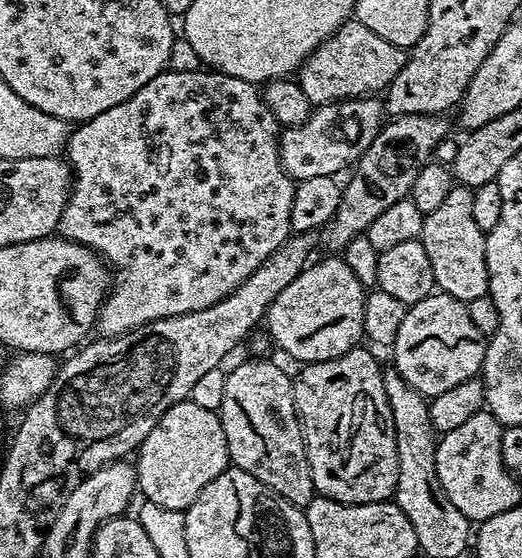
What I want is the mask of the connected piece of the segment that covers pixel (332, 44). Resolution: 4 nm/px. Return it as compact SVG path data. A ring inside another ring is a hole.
M355 22L343 23L307 59L305 72L311 78L311 95L315 101L355 97L360 94L359 87L390 84L395 74L407 63L409 55L406 50L402 51L397 44L382 39L374 31L374 26L366 27L363 23Z

